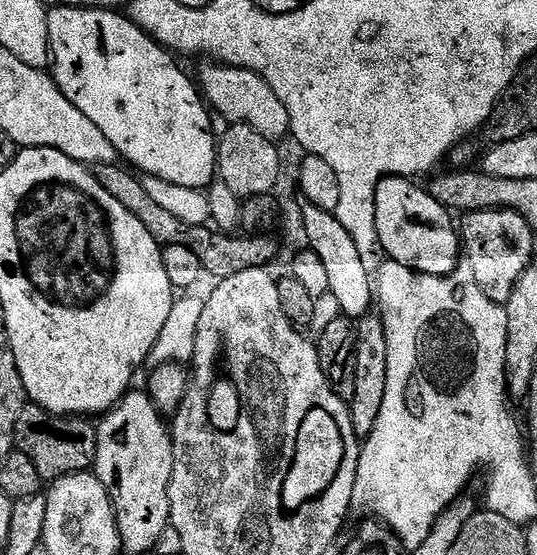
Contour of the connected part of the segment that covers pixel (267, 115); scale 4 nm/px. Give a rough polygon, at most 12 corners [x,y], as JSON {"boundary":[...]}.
{"boundary":[[206,63],[197,85],[231,125],[279,143],[289,111],[270,80]]}

